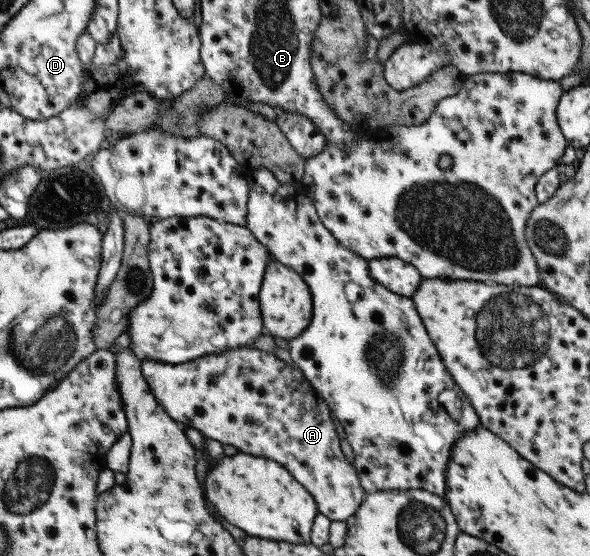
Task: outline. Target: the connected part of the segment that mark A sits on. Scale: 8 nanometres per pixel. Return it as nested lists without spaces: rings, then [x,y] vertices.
[[[250,345],[241,346],[241,348],[235,348],[235,350],[225,350],[221,354],[202,355],[199,358],[177,364],[145,359],[140,362],[140,368],[142,377],[148,384],[152,395],[158,404],[162,406],[162,409],[169,415],[169,418],[172,418],[179,425],[193,427],[209,439],[220,442],[222,445],[231,444],[239,453],[268,458],[279,463],[291,474],[295,481],[299,482],[302,488],[305,488],[309,492],[309,495],[315,502],[318,513],[323,514],[330,522],[345,522],[347,518],[353,516],[357,508],[360,508],[366,492],[363,491],[363,488],[359,484],[359,477],[357,477],[357,471],[355,471],[354,466],[343,457],[341,449],[339,449],[339,438],[335,433],[334,424],[329,416],[330,410],[327,403],[320,398],[319,394],[307,382],[297,367],[288,366],[285,362],[275,357],[273,353],[259,350],[253,347],[253,345]]]

